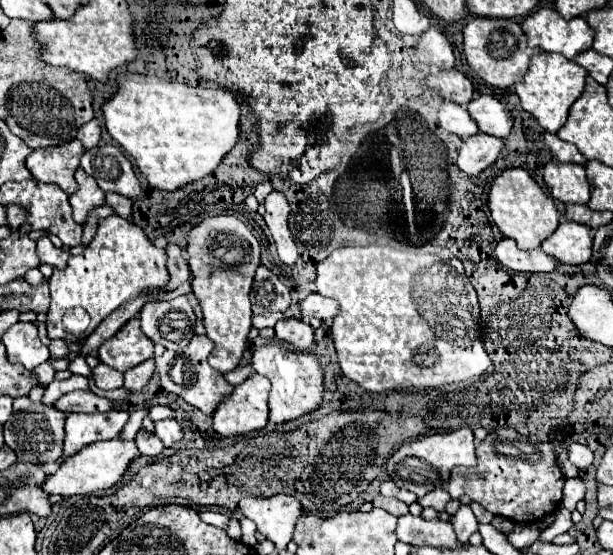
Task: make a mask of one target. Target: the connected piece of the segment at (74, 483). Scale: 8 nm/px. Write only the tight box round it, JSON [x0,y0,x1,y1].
[42,439,138,497]

